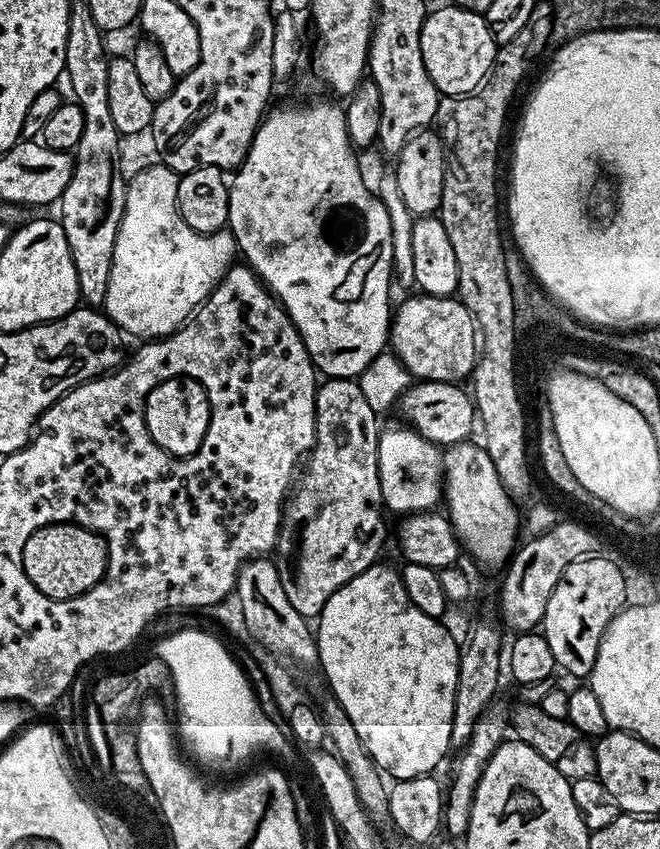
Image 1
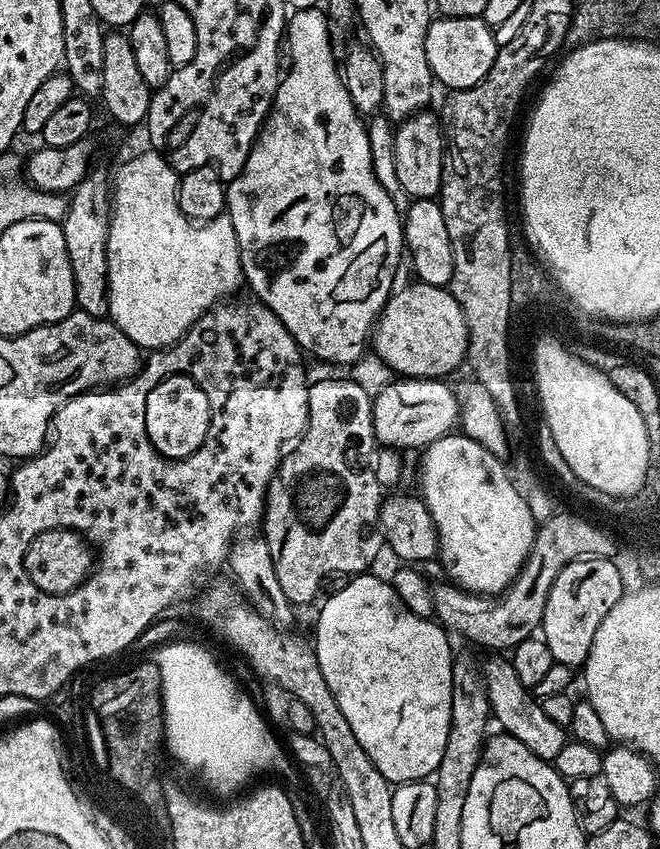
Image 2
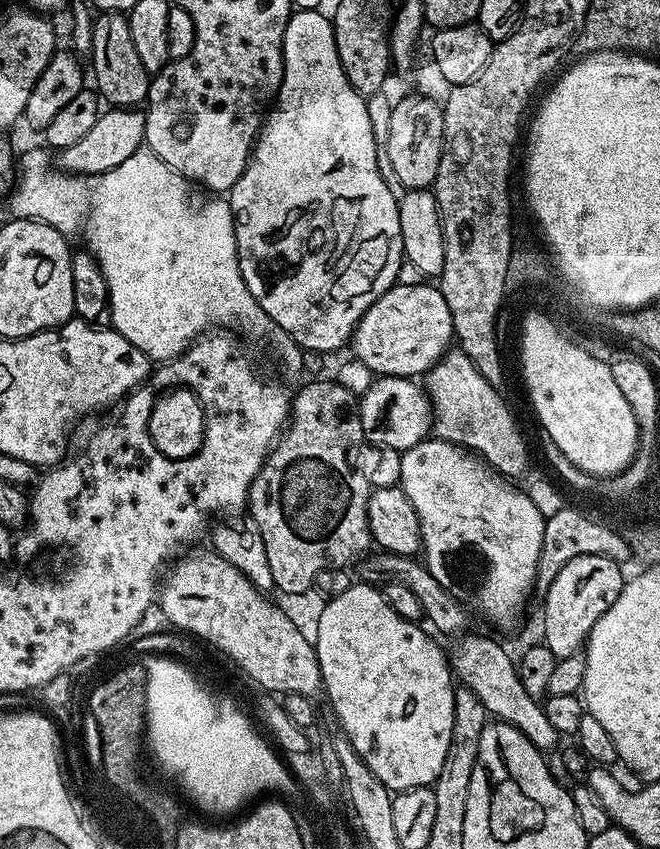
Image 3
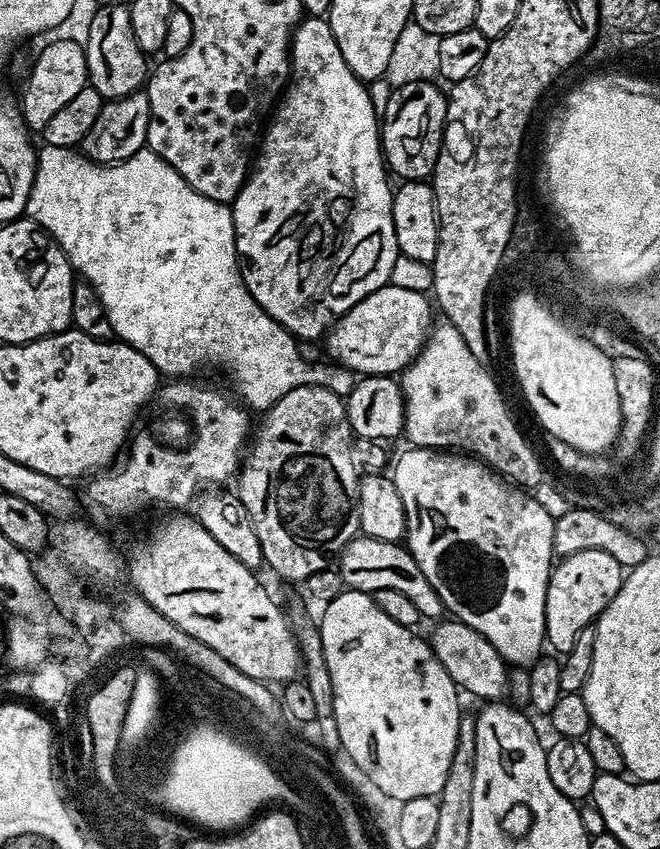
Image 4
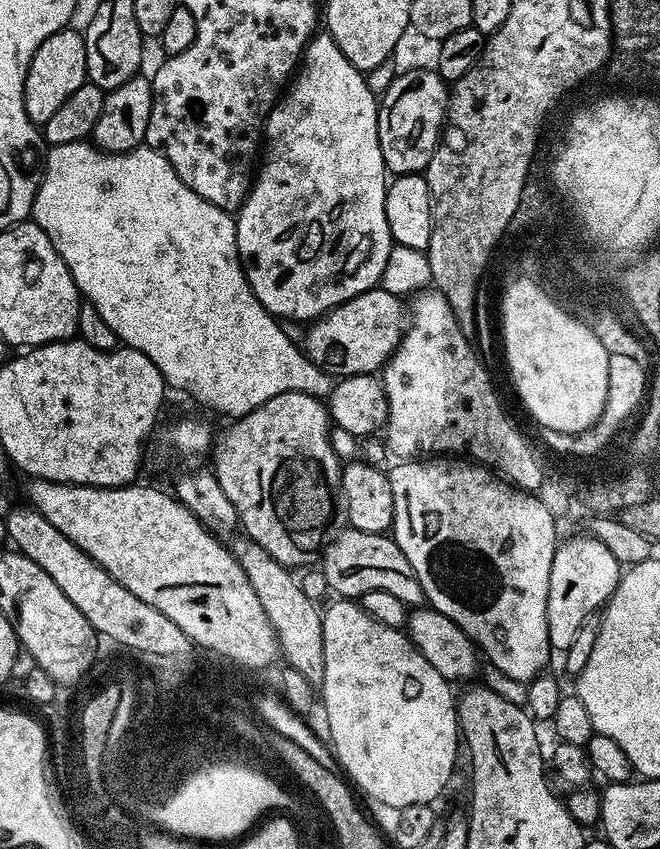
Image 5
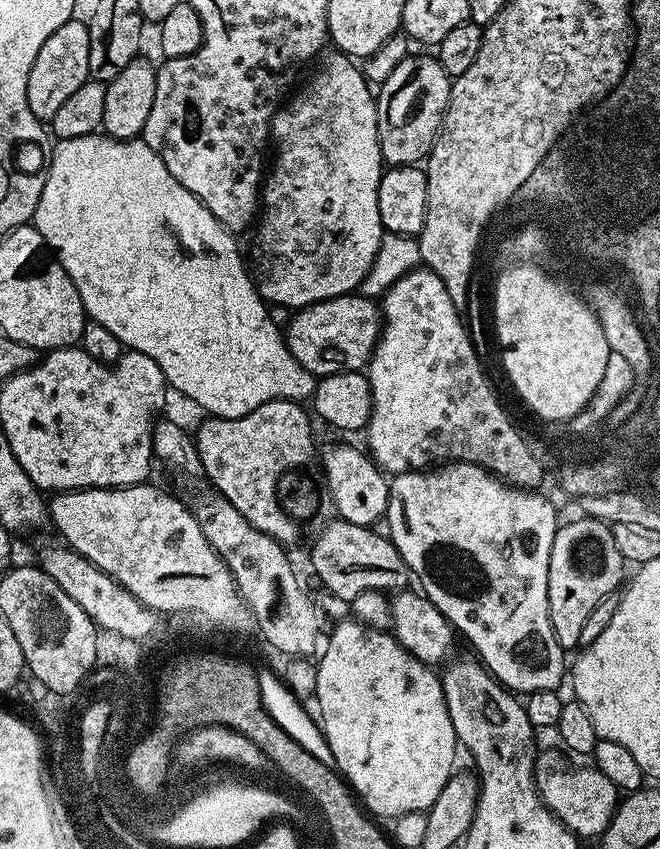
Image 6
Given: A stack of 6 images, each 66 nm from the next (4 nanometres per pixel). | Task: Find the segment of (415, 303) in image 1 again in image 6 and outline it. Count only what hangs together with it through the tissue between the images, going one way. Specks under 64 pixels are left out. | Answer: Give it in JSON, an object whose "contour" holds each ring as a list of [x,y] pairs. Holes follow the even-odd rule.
{"contour":[[[349,294],[301,308],[286,328],[290,354],[319,378],[339,372],[359,372],[372,359],[382,335],[382,308],[375,299]]]}

